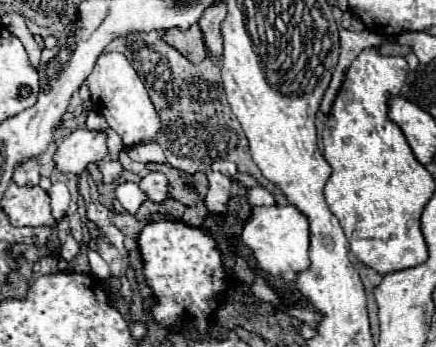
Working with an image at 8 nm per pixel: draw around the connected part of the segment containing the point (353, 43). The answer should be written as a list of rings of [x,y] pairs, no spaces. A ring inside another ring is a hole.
[[[341,30],[339,32],[339,38],[341,38],[341,54],[339,54],[339,62],[337,62],[337,68],[333,72],[333,80],[323,96],[323,102],[321,102],[321,112],[327,114],[333,106],[333,100],[337,96],[337,90],[343,82],[343,76],[347,72],[347,68],[351,66],[351,62],[359,56],[359,52],[367,46],[377,46],[381,44],[381,36],[365,30],[365,32],[349,32],[349,30]]]

